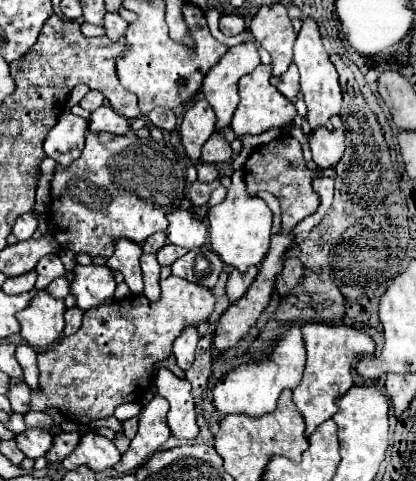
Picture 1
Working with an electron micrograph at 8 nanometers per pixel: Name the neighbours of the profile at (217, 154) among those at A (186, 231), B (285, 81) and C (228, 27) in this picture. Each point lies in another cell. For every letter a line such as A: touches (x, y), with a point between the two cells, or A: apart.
A: apart
B: apart
C: apart

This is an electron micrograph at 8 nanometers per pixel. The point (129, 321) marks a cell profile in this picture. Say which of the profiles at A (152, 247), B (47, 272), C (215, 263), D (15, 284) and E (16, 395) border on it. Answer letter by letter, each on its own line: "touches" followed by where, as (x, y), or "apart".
A: apart
B: apart
C: touches (191, 281)
D: apart
E: touches (30, 401)

